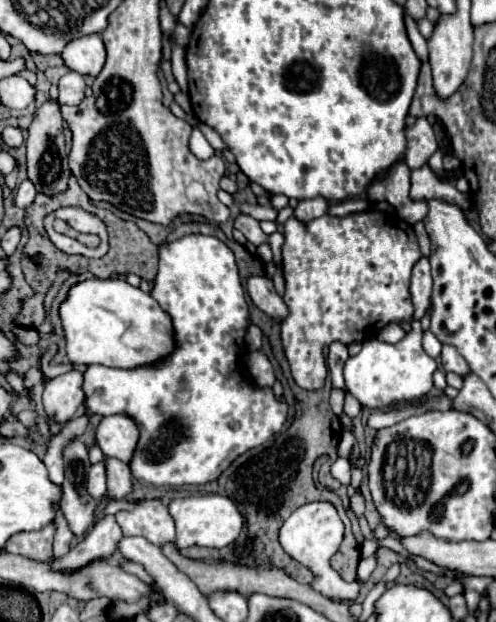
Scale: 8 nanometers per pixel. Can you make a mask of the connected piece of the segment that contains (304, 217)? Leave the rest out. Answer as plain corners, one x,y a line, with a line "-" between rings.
323,197
299,201
299,205
295,207
295,217
297,217
299,221
309,223
309,221
325,215
325,213
327,213
327,207
329,207
329,201
327,201
327,199
323,201

